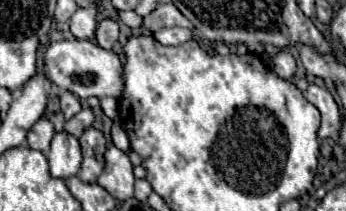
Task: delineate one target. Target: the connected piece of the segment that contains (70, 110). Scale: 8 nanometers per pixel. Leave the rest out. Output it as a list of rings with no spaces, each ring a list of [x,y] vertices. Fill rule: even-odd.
[[[62,93],[60,95],[60,105],[62,105],[62,113],[64,113],[64,119],[66,121],[70,121],[82,109],[78,97],[72,95],[72,93]]]

